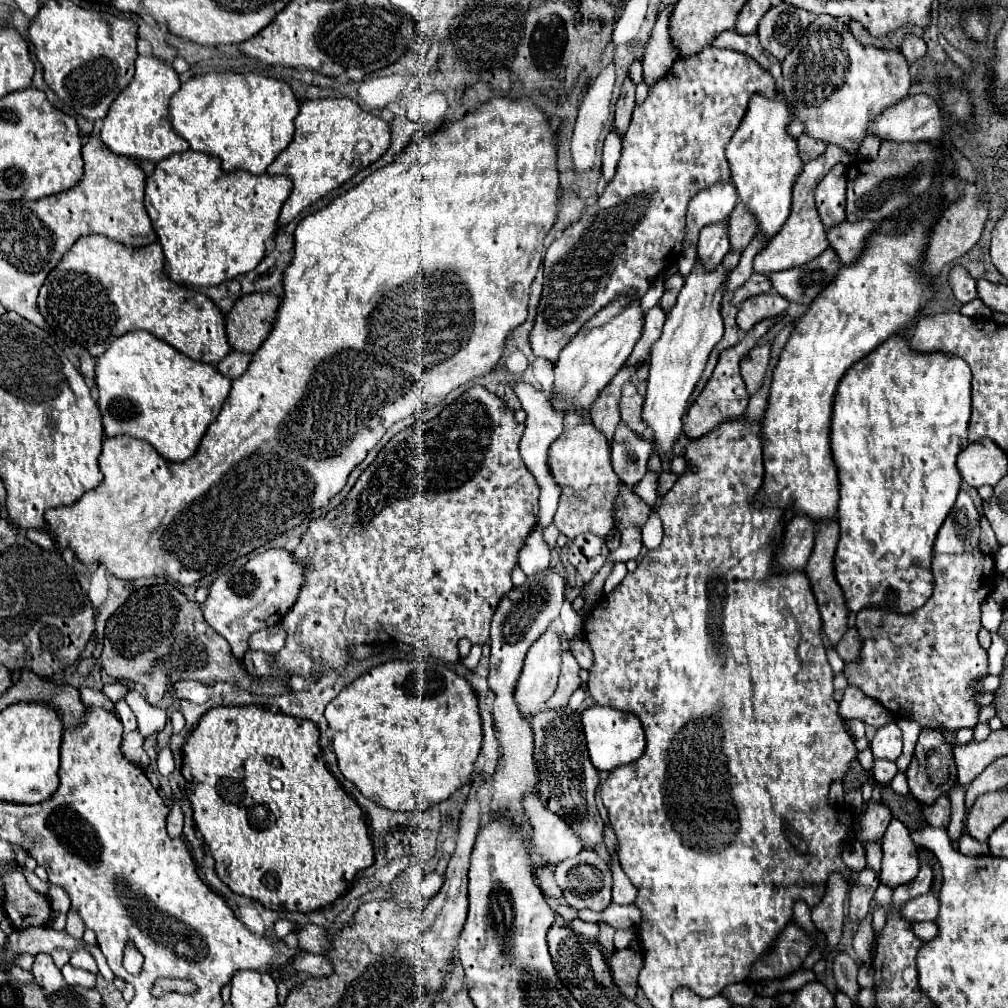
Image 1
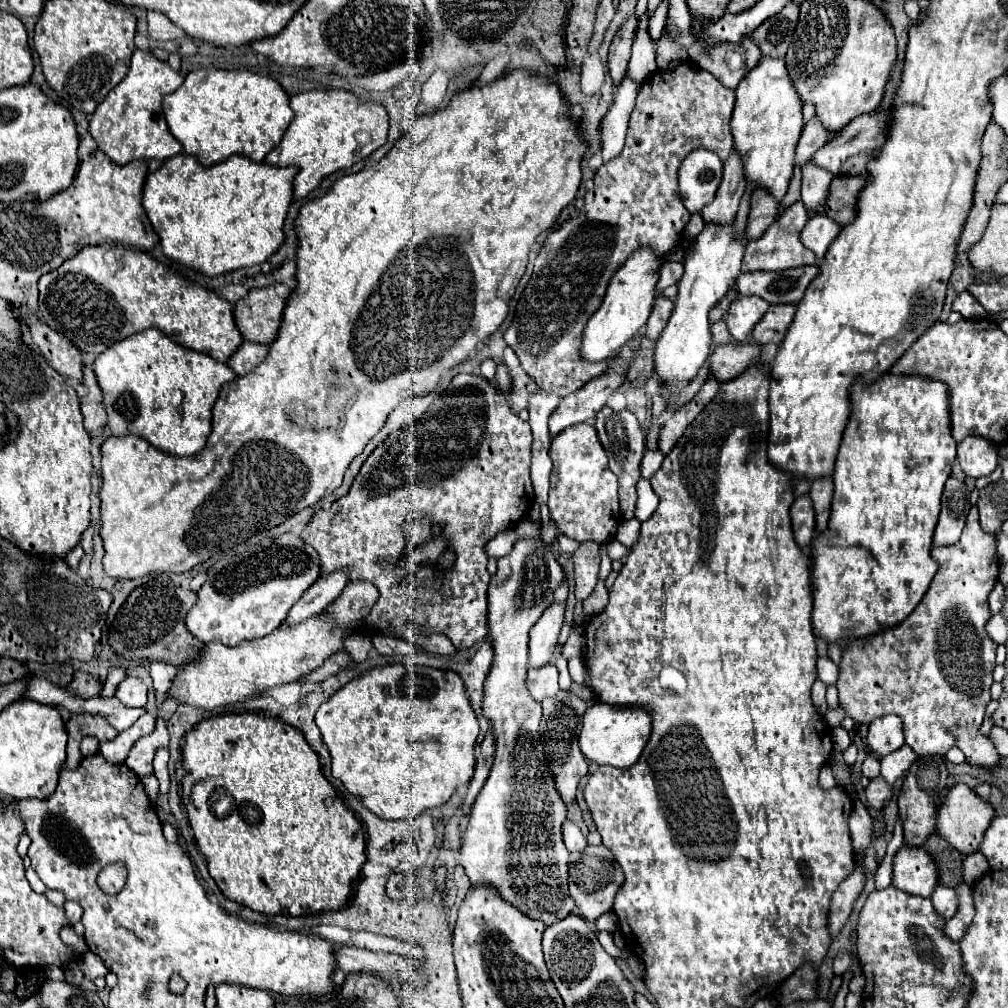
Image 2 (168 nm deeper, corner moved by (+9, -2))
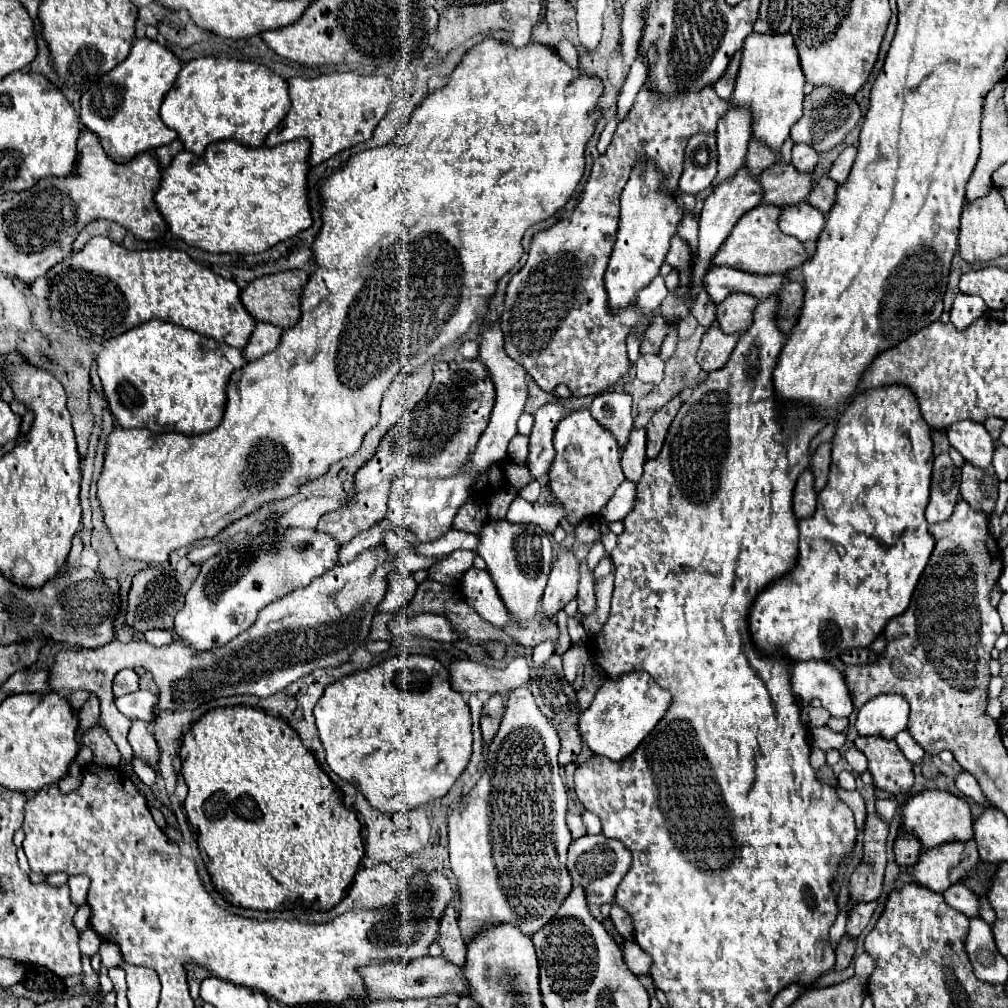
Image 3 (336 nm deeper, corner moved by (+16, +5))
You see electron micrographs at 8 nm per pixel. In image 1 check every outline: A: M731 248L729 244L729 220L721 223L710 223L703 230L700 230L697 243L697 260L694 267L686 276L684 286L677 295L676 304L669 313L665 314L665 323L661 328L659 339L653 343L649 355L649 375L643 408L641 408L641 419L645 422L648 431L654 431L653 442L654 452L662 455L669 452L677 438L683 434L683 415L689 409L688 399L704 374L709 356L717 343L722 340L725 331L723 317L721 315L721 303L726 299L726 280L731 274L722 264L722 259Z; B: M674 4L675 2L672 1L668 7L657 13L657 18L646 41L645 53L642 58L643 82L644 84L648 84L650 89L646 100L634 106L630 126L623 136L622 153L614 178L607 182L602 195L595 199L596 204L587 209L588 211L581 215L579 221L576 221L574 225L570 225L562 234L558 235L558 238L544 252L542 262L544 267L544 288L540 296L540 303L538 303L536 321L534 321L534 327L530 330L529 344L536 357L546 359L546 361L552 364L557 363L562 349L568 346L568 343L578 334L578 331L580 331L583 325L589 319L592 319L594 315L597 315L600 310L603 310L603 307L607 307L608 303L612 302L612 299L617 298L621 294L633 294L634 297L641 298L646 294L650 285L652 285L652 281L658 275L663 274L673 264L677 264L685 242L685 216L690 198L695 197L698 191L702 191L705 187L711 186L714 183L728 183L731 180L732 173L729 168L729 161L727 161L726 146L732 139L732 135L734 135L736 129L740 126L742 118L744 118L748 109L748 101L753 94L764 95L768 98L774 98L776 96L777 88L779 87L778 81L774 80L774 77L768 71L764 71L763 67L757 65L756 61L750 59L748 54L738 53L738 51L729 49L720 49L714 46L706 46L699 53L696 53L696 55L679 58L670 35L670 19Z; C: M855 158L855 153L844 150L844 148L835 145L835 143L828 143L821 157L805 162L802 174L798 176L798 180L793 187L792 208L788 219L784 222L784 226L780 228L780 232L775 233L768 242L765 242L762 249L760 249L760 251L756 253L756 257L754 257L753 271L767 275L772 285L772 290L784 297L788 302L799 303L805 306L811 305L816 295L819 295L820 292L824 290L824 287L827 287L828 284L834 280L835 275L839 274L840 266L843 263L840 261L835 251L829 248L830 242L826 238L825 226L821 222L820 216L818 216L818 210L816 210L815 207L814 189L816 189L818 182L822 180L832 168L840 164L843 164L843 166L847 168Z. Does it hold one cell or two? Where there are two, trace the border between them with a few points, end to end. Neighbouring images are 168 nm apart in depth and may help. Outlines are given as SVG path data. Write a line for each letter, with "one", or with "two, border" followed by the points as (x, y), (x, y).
A: two, border (697, 259), (707, 269), (721, 264)
B: two, border (678, 57), (671, 64), (667, 72), (650, 87)
C: two, border (828, 248), (808, 262), (792, 268), (777, 270), (767, 275)

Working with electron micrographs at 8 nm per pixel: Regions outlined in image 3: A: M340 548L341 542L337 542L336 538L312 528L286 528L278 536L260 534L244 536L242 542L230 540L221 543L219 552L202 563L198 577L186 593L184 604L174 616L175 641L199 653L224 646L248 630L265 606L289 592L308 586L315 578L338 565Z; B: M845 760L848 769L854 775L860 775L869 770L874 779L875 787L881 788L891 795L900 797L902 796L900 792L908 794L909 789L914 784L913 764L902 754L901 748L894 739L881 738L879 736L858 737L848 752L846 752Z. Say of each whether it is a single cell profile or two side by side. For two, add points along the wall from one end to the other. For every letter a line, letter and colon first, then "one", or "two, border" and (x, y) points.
A: one
B: two, border (852, 745), (865, 757), (868, 769)

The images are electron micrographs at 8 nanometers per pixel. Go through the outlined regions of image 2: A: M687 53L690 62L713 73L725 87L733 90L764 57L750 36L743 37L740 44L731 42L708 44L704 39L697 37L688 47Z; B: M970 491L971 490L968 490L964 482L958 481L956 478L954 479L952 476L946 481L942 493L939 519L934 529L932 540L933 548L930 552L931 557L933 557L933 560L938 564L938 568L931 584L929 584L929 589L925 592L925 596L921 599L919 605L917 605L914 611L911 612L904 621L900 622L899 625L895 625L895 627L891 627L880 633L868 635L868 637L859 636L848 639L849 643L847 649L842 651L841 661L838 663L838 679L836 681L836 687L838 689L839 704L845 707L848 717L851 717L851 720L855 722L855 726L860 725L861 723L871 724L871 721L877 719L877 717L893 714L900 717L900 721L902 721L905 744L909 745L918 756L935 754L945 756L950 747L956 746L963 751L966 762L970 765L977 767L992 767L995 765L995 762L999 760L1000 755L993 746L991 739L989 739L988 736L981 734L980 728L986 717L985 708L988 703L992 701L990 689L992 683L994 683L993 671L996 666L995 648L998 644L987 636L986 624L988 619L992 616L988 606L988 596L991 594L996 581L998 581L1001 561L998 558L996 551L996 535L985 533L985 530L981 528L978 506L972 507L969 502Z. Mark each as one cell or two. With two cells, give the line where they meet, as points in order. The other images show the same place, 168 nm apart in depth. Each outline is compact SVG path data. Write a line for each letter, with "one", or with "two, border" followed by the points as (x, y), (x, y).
A: one
B: two, border (971, 506), (959, 538), (947, 547), (933, 547)

